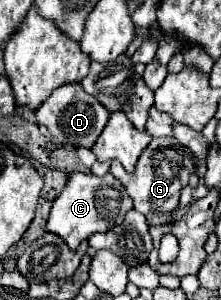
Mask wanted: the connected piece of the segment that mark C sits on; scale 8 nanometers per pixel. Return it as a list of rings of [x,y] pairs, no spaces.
[[[72,172],[68,176],[68,182],[60,196],[54,200],[50,218],[46,224],[48,232],[58,234],[60,238],[66,240],[66,244],[76,250],[82,240],[86,240],[94,232],[108,232],[116,224],[120,224],[126,216],[126,212],[132,208],[132,200],[110,172],[106,176],[94,176],[94,174],[82,174],[82,172]]]

